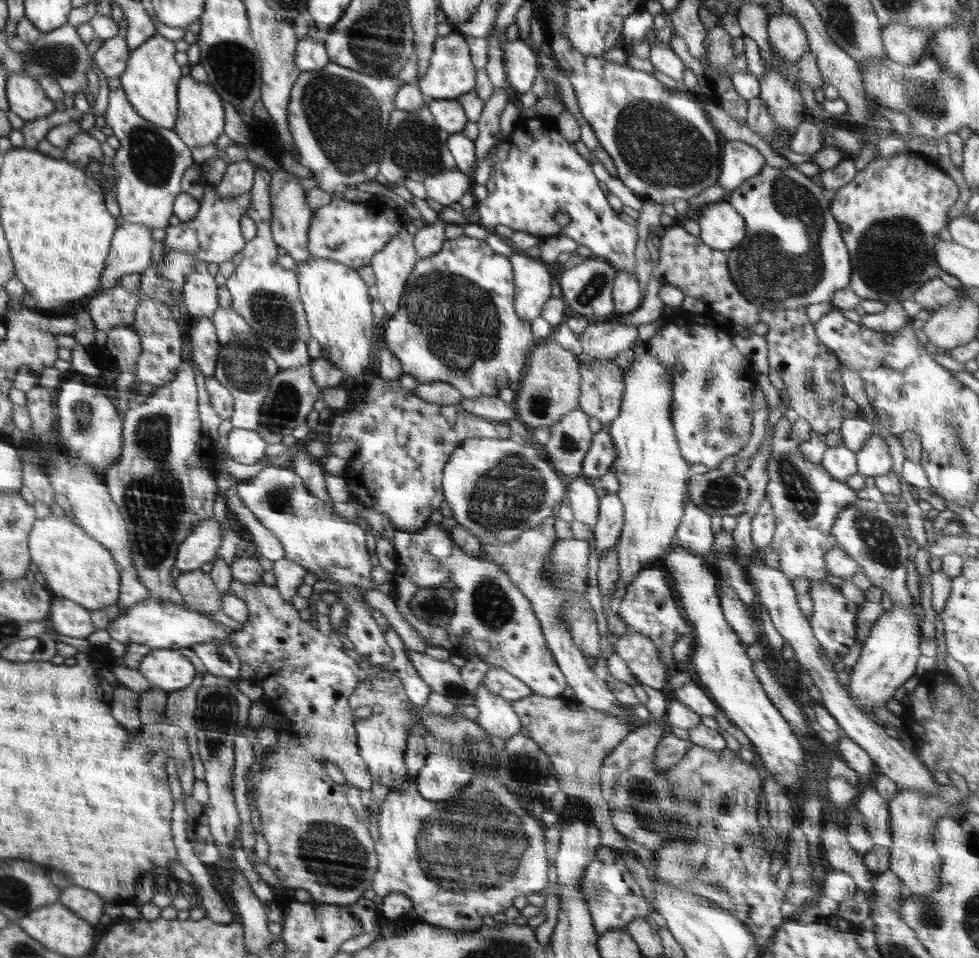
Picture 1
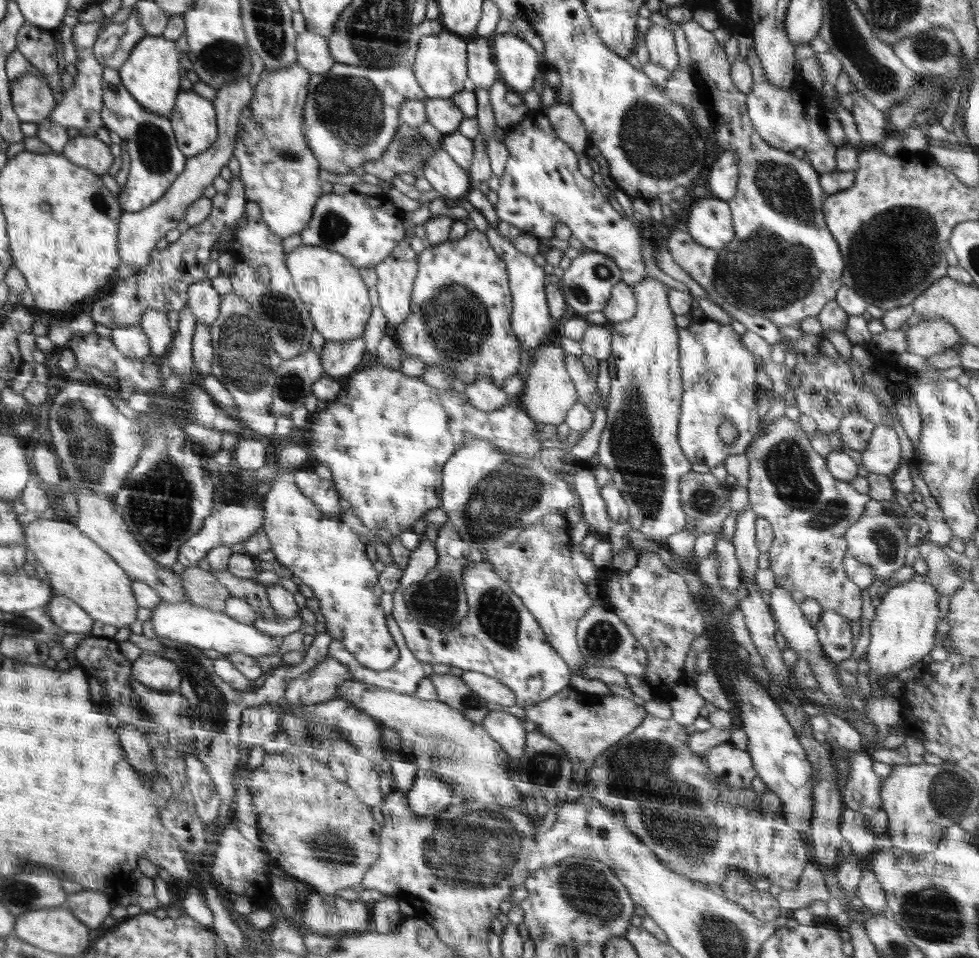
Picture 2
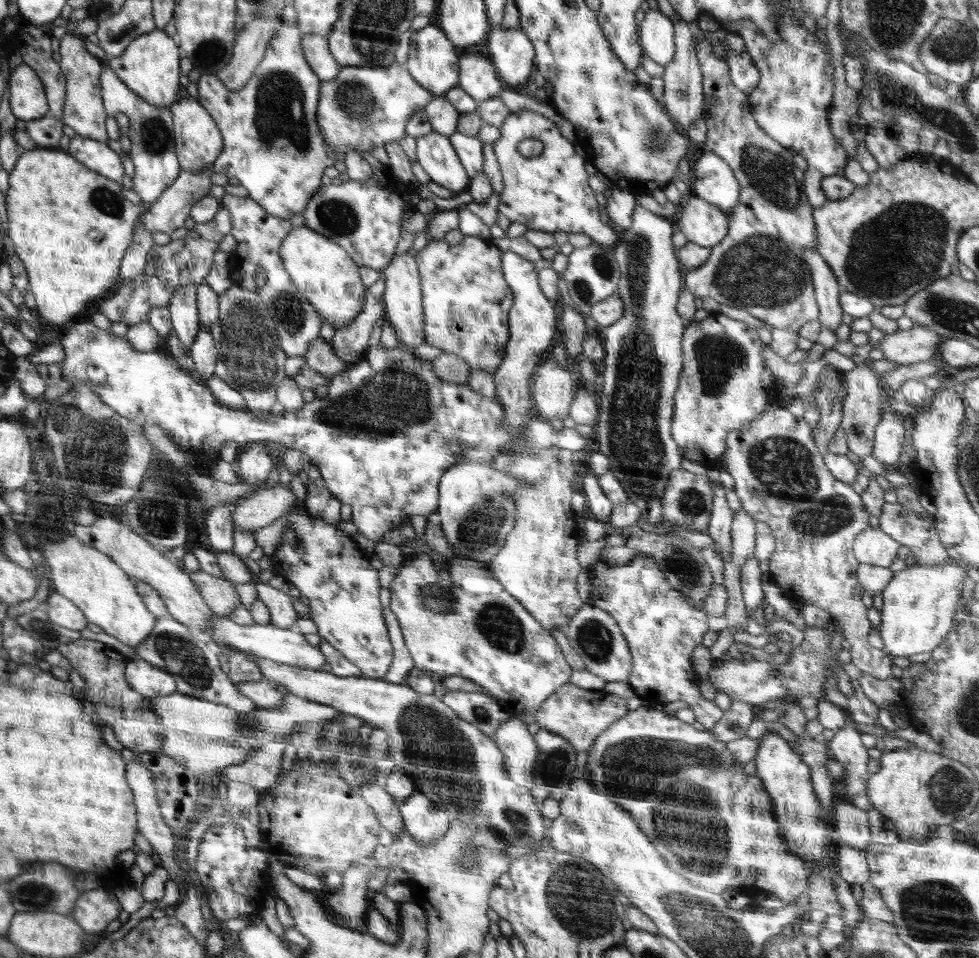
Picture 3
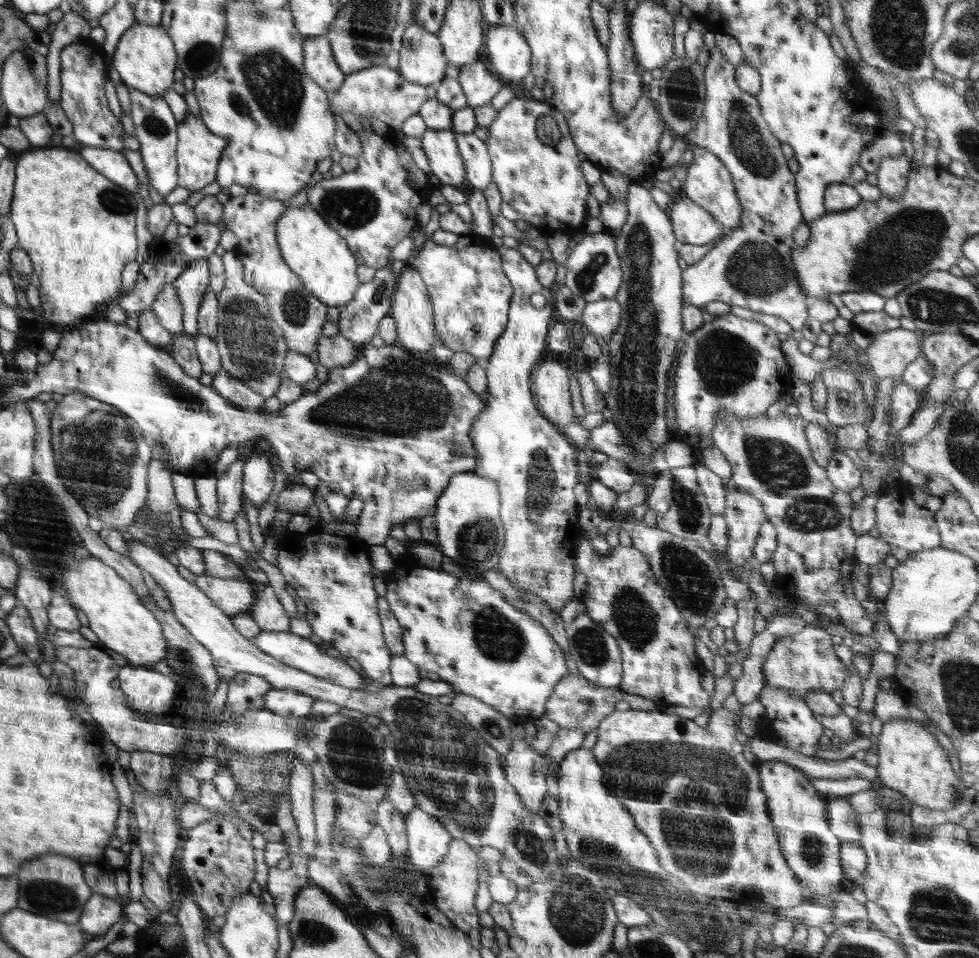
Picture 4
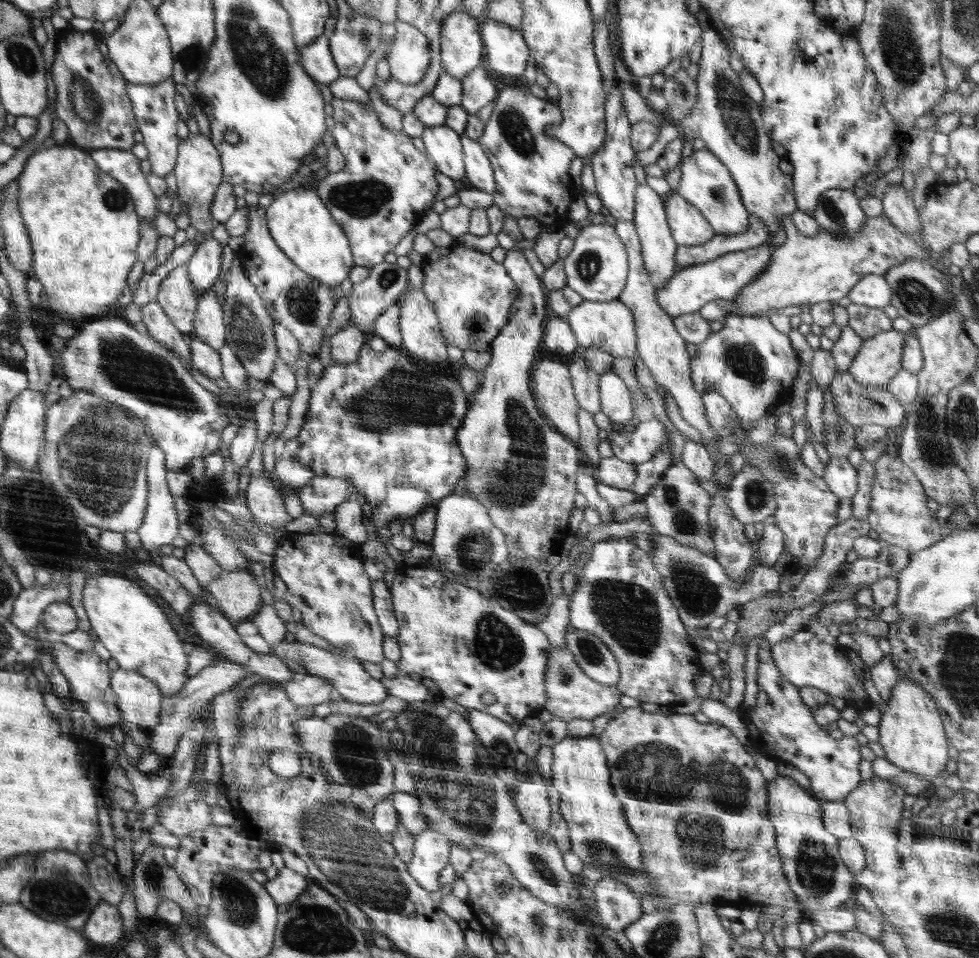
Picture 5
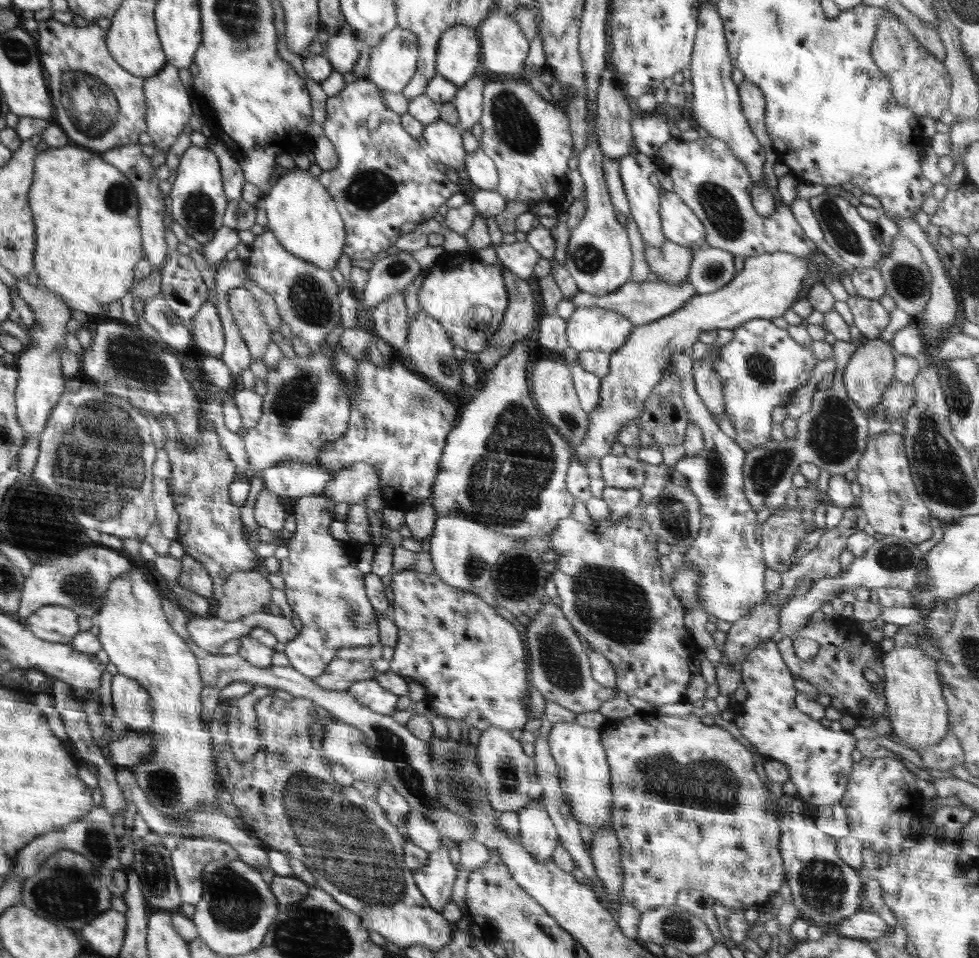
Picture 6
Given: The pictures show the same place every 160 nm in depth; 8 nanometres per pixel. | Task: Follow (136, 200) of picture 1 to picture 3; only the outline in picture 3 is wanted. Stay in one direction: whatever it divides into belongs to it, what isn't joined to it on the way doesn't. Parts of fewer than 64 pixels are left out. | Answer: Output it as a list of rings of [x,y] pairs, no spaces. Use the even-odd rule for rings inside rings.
[[[104,65],[100,82],[103,91],[103,105],[109,116],[124,112],[129,118],[130,133],[128,138],[130,138],[132,146],[130,146],[128,153],[135,166],[133,190],[140,196],[142,203],[154,203],[179,178],[179,171],[182,170],[182,164],[180,164],[180,160],[176,160],[177,153],[174,152],[174,117],[168,108],[160,108],[150,104],[143,97],[130,90],[116,76],[111,67]]]

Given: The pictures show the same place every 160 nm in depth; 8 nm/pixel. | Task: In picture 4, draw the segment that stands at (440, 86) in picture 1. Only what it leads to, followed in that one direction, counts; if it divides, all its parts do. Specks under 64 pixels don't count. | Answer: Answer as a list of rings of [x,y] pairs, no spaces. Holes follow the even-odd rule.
[[[412,23],[404,30],[401,44],[398,72],[407,85],[437,86],[447,69],[447,58],[437,35]]]

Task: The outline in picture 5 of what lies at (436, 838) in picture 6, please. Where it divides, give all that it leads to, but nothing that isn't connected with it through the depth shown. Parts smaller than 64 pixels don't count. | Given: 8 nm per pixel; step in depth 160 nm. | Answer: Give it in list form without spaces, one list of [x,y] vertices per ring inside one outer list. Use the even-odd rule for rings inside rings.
[[[394,792],[392,795],[393,805],[399,814],[399,822],[411,835],[422,833],[428,829],[428,820],[420,808],[420,801],[414,794],[407,792]]]

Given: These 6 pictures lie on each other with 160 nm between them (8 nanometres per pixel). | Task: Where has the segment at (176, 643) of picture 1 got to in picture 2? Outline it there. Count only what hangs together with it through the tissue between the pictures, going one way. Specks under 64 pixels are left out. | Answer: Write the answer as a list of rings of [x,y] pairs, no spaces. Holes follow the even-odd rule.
[[[161,601],[156,607],[150,609],[150,624],[157,635],[156,638],[168,639],[172,642],[191,644],[201,649],[212,648],[224,654],[242,653],[248,656],[270,656],[281,648],[282,639],[260,632],[253,625],[243,624],[243,621],[234,620],[224,611],[216,611],[194,605],[188,601],[173,602]]]

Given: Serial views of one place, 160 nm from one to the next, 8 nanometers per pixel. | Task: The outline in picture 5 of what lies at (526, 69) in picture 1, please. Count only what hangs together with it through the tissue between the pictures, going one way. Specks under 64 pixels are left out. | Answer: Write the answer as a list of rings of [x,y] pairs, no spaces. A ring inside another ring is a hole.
[[[487,18],[481,20],[480,27],[483,48],[488,58],[485,65],[500,75],[522,75],[531,56],[519,29]]]

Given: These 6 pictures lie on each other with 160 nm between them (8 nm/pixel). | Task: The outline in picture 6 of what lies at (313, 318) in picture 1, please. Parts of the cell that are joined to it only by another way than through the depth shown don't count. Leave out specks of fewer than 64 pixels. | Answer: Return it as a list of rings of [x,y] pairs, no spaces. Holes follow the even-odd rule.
[[[295,166],[288,174],[274,182],[268,194],[264,194],[261,206],[266,210],[266,229],[294,256],[330,271],[336,267],[343,252],[346,231],[343,218],[334,199],[317,177]]]

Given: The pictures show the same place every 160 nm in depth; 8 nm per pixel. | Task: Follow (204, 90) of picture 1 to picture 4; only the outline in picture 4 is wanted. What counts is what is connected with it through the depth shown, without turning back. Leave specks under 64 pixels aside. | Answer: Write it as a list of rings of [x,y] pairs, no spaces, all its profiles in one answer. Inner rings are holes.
[[[188,111],[184,121],[179,124],[179,185],[191,191],[199,191],[216,180],[219,160],[227,149],[224,137],[216,136],[200,116]]]

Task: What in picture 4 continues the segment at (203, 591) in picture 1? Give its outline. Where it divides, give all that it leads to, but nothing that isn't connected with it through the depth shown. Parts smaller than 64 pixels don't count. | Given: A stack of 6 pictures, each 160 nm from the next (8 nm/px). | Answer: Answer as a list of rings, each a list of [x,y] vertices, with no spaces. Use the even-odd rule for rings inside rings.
[[[206,574],[198,575],[194,582],[225,613],[246,613],[254,602],[254,594],[247,577],[216,578]]]

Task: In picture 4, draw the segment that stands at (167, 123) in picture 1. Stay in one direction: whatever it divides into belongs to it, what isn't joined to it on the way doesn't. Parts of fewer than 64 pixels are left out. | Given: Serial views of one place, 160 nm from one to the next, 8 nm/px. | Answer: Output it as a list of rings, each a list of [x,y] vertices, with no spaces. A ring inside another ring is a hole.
[[[135,22],[120,37],[113,55],[112,63],[118,70],[121,80],[140,92],[162,94],[174,84],[176,53],[171,35],[161,25]]]

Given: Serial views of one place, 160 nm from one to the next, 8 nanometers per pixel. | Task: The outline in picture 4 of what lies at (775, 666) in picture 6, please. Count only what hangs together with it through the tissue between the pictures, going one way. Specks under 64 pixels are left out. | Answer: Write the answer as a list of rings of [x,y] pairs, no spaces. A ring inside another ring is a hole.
[[[765,686],[758,699],[765,706],[765,713],[758,720],[757,725],[760,734],[756,734],[756,738],[769,740],[804,756],[821,758],[818,755],[819,750],[821,750],[818,746],[818,739],[824,734],[825,726],[815,719],[815,713],[808,708],[802,697],[789,695],[776,687]]]

